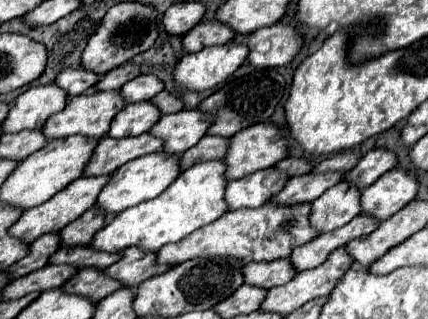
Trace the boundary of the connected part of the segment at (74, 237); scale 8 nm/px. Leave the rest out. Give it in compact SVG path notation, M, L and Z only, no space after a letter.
M98 206L90 208L88 212L84 212L78 220L74 220L72 224L68 224L60 234L62 244L90 244L94 234L106 224L106 212Z

